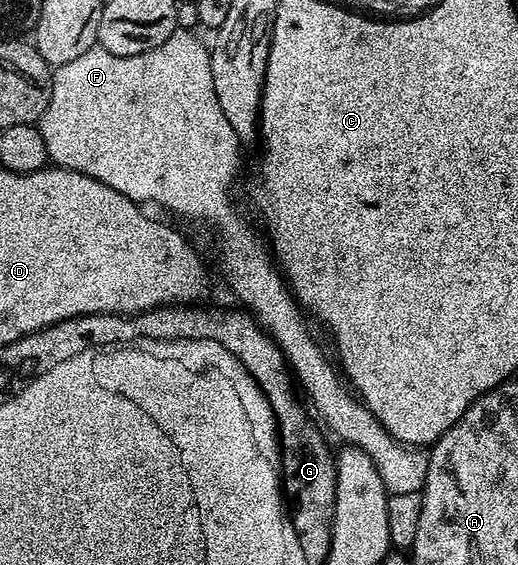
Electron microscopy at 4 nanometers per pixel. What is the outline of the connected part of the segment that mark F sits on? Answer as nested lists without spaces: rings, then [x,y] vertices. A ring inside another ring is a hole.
[[[177,30],[169,34],[161,46],[153,46],[153,50],[132,56],[109,54],[109,50],[96,46],[85,50],[81,58],[73,58],[73,62],[58,65],[51,78],[51,101],[37,122],[41,138],[45,138],[48,161],[54,167],[68,168],[89,178],[97,178],[97,182],[113,186],[117,194],[125,194],[125,198],[140,206],[160,204],[165,211],[175,216],[208,224],[219,239],[219,268],[228,286],[235,291],[236,298],[244,304],[240,305],[251,319],[279,347],[290,375],[295,375],[296,382],[311,399],[316,414],[323,419],[322,427],[343,440],[339,442],[344,445],[365,450],[365,454],[373,458],[373,466],[377,466],[377,474],[381,474],[381,482],[392,497],[422,493],[425,474],[429,474],[428,453],[422,447],[393,439],[389,430],[385,430],[373,413],[357,399],[336,365],[329,356],[327,361],[326,354],[311,337],[307,329],[308,317],[292,296],[264,237],[255,236],[254,230],[231,205],[231,187],[239,172],[241,141],[233,126],[229,126],[229,118],[225,118],[221,102],[217,102],[217,90],[213,90],[210,47],[206,43],[203,45],[195,35],[191,30]]]

